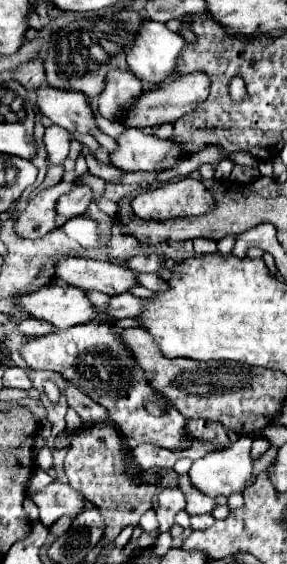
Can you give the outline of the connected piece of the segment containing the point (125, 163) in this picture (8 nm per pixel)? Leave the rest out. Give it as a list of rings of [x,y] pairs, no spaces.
[[[126,129],[116,143],[118,147],[110,153],[110,163],[122,173],[160,171],[186,159],[182,147],[174,141],[144,135],[140,129]]]

